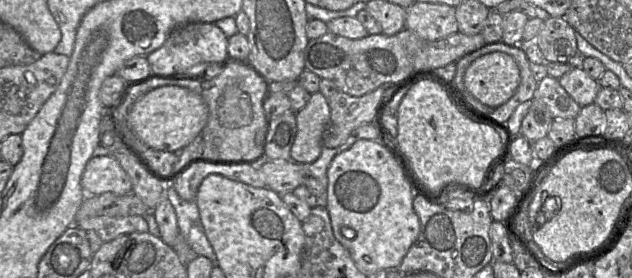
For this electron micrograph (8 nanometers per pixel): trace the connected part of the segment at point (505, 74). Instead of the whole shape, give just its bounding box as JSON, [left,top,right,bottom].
[464,52,521,108]

